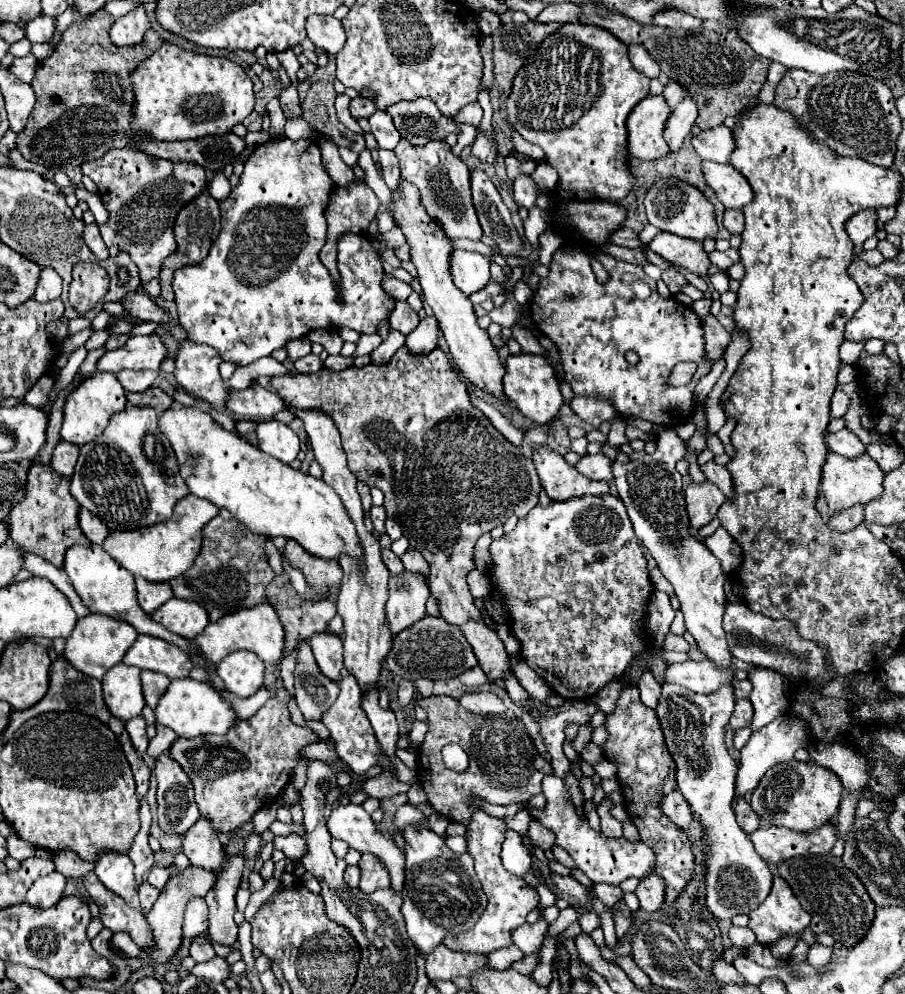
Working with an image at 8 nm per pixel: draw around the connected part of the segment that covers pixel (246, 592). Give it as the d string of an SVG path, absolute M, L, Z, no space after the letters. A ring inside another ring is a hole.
M224 509L205 526L202 536L202 549L194 565L170 581L174 597L196 601L208 611L210 621L218 621L228 613L262 603L264 589L274 579L274 571L268 565L268 555L264 549L268 537L250 533L246 525L240 525L240 521Z

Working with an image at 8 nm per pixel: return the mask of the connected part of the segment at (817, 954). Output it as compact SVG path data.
M814 943L814 945L810 945L810 949L808 949L808 961L810 961L810 965L814 965L814 967L824 967L824 965L828 965L830 955L832 955L832 947L824 947L824 945L820 945L820 943Z

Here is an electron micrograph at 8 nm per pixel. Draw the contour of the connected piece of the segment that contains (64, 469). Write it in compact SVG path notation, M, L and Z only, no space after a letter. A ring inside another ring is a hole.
M60 441L54 447L54 455L52 455L52 469L64 477L72 477L74 473L74 465L78 459L78 447L68 443L68 441Z

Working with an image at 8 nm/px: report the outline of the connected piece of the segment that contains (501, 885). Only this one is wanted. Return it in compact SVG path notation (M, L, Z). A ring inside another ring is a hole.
M476 811L472 815L472 821L468 823L468 833L466 833L468 853L472 855L472 859L476 863L478 879L482 883L484 893L488 895L488 907L484 909L480 921L468 933L460 933L456 937L446 937L444 939L444 945L448 945L450 949L460 949L460 951L466 951L466 953L484 953L484 955L488 955L488 953L492 953L492 951L496 951L500 947L512 945L510 931L514 927L522 925L526 921L526 915L538 903L538 893L528 889L522 881L516 881L516 877L512 877L504 869L504 865L500 861L500 847L502 847L506 831L508 831L508 827L506 827L504 819L492 817L492 815L484 813L484 811Z

